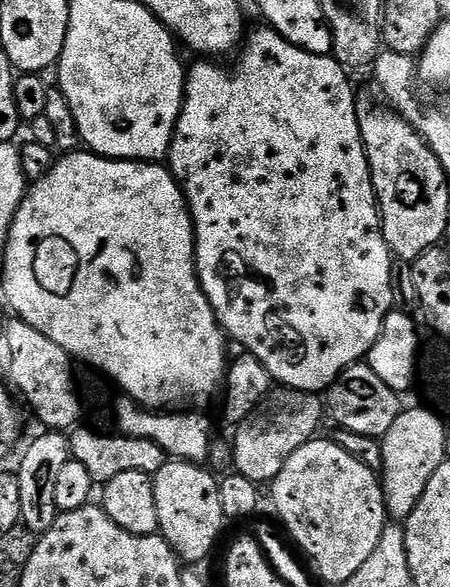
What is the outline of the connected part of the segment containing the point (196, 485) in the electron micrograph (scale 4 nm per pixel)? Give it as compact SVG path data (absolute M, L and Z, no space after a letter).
M166 459L165 465L153 476L155 492L155 510L159 510L159 532L165 541L173 547L178 561L189 566L197 566L213 552L217 539L221 536L221 527L227 524L223 514L223 506L219 503L219 480L208 472L208 467L192 464L189 460Z

